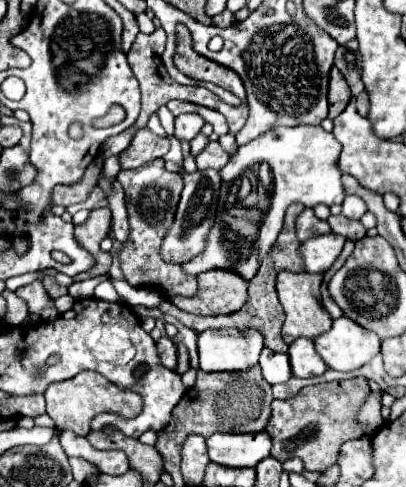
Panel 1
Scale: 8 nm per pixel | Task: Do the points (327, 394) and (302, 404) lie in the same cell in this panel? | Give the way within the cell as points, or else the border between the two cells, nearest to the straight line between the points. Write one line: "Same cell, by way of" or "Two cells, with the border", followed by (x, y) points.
Same cell, by way of (314, 399)

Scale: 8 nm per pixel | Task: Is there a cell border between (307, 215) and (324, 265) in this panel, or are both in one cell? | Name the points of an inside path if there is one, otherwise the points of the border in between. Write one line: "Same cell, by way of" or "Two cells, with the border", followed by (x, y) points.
Two cells, with the border (301, 242), (304, 242), (305, 240), (312, 238), (313, 236), (320, 236), (321, 234), (331, 233)

